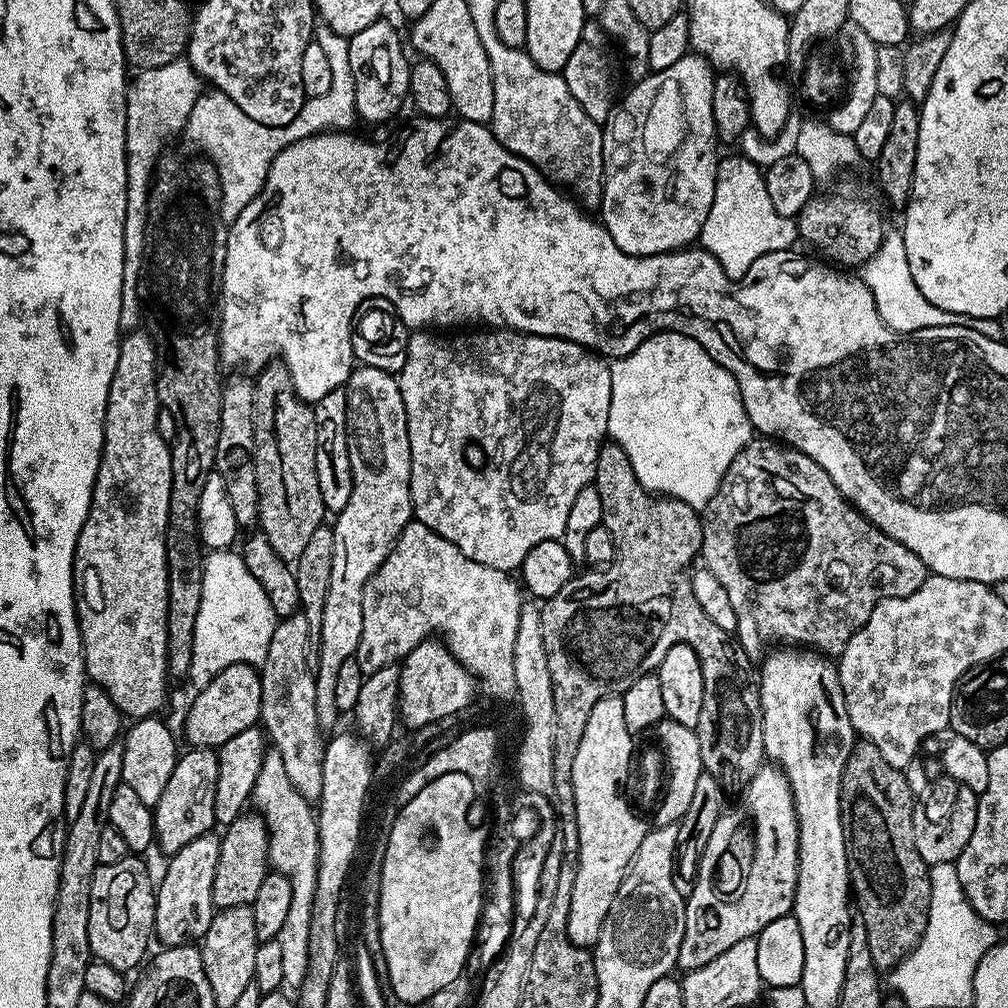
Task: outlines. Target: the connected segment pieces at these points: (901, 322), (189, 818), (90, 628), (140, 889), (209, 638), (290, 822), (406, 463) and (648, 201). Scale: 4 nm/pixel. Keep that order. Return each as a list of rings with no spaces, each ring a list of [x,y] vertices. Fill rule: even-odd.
[[[888,230],[884,233],[884,240],[880,244],[879,250],[862,266],[862,279],[866,282],[870,294],[874,294],[876,309],[885,324],[895,332],[903,334],[923,328],[957,323],[958,317],[954,314],[938,310],[934,305],[924,303],[919,295],[914,294],[913,289],[909,287],[912,275],[910,266],[904,260],[905,254],[903,231]]]
[[[189,747],[188,752],[179,753],[174,774],[162,790],[162,798],[154,805],[156,818],[156,844],[165,854],[182,850],[182,846],[194,842],[194,838],[205,836],[217,827],[214,814],[214,792],[218,790],[217,749]]]
[[[128,330],[121,335],[118,350],[118,366],[114,366],[114,378],[110,378],[110,394],[104,419],[104,445],[100,455],[98,474],[92,491],[90,510],[86,514],[86,522],[80,531],[76,543],[76,553],[72,559],[72,575],[75,577],[76,589],[76,621],[80,624],[80,637],[84,647],[84,670],[87,679],[93,684],[102,686],[110,698],[114,698],[114,706],[128,718],[156,716],[168,696],[168,647],[166,646],[166,620],[168,618],[168,567],[166,566],[166,530],[168,529],[168,511],[170,510],[170,482],[172,481],[172,449],[169,441],[158,434],[158,414],[160,399],[156,389],[156,341],[141,330]]]
[[[130,854],[126,858],[122,858],[122,862],[97,864],[94,870],[94,882],[90,886],[90,926],[88,927],[90,950],[95,959],[106,962],[108,966],[114,966],[114,970],[125,974],[131,973],[131,968],[139,969],[145,963],[146,957],[149,955],[148,943],[153,943],[154,940],[156,884],[154,876],[152,880],[147,866],[140,860],[143,859],[139,855]]]
[[[212,550],[204,557],[204,577],[202,578],[202,606],[198,606],[198,622],[194,622],[194,658],[190,658],[190,670],[187,679],[192,680],[193,689],[199,690],[210,686],[226,666],[235,664],[251,664],[261,666],[266,662],[266,654],[270,638],[278,617],[274,606],[270,606],[270,598],[266,598],[266,590],[258,586],[258,578],[246,570],[243,555],[236,550]]]
[[[275,750],[264,753],[262,770],[258,770],[258,782],[254,782],[251,807],[268,827],[268,863],[286,878],[294,889],[290,911],[276,939],[282,946],[282,978],[289,989],[299,989],[308,969],[310,926],[314,910],[314,894],[318,886],[318,862],[320,861],[320,825],[313,805],[295,789],[286,774],[285,763]]]
[[[353,367],[348,382],[343,387],[346,394],[346,418],[344,429],[348,431],[348,453],[352,471],[350,502],[341,512],[335,513],[336,524],[331,525],[334,534],[334,567],[330,569],[330,582],[323,589],[324,609],[320,612],[320,653],[315,653],[314,673],[317,688],[317,718],[321,729],[328,730],[341,719],[338,706],[334,706],[334,685],[338,683],[338,670],[342,662],[353,659],[358,650],[358,638],[362,638],[362,594],[366,582],[378,570],[402,530],[413,519],[410,494],[410,438],[406,422],[406,406],[402,402],[400,381],[391,372],[377,368]]]
[[[689,54],[678,58],[674,66],[666,66],[666,70],[649,71],[647,76],[635,81],[632,89],[624,96],[624,101],[617,103],[611,116],[603,121],[604,137],[602,138],[602,158],[604,159],[604,193],[598,209],[599,219],[614,238],[614,246],[627,256],[653,256],[663,252],[676,252],[679,248],[695,245],[700,239],[702,222],[706,222],[706,214],[710,214],[710,202],[714,202],[714,186],[716,185],[716,165],[718,141],[714,130],[714,114],[712,113],[712,81],[714,79],[713,65],[703,56]]]

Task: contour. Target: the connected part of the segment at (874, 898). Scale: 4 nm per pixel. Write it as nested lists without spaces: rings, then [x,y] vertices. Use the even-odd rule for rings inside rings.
[[[857,739],[840,779],[840,817],[854,904],[866,926],[874,966],[881,970],[893,969],[918,946],[930,910],[930,866],[914,846],[912,796],[907,775],[890,766],[878,746]]]

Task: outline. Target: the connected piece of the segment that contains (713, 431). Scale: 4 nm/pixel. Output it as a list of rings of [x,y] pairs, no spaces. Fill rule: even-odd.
[[[658,332],[629,356],[613,359],[608,436],[630,458],[638,482],[648,492],[671,496],[703,510],[714,498],[730,462],[754,438],[754,429],[740,397],[738,382],[694,338]]]

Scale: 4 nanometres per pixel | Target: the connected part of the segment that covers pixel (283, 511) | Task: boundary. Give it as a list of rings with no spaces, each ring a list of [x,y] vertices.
[[[274,359],[259,369],[254,383],[253,462],[256,463],[257,492],[260,499],[258,528],[266,534],[270,546],[274,546],[274,551],[278,553],[278,558],[294,562],[302,554],[302,549],[310,543],[314,530],[325,523],[324,516],[326,517],[316,473],[316,413],[313,405],[296,393],[294,382],[279,359]]]

